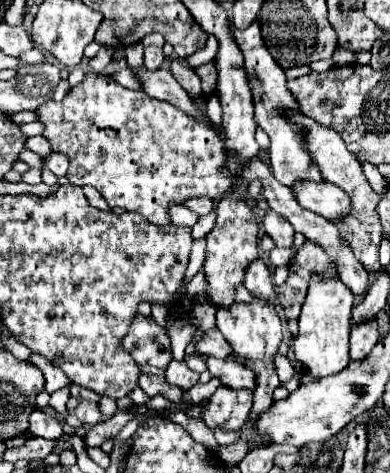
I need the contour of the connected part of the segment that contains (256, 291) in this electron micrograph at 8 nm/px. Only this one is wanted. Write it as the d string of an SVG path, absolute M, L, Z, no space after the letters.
M257 260L249 266L249 272L245 274L245 288L253 296L257 296L269 304L275 304L275 300L277 300L273 276L271 276L271 272L263 260Z

